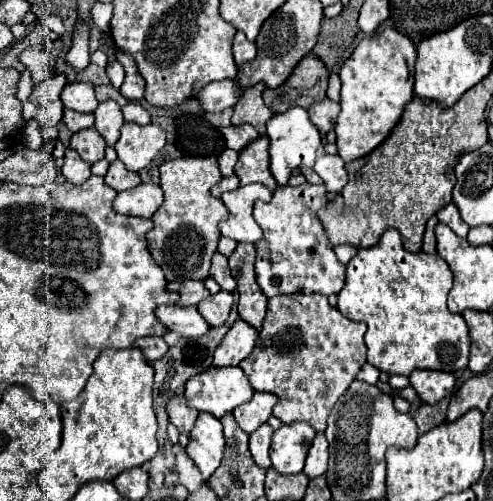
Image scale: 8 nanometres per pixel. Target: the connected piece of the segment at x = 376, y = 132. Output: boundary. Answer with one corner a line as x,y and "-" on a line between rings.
384,29
372,37
366,37
360,41
360,45
354,49
350,59
342,65
340,69
340,79
342,79
342,99
340,99
340,115
336,121
336,145
338,145
338,155
348,163
354,159
360,159
374,151
390,133
392,129
400,123
406,105
414,97
414,65
416,65
416,45
396,29

